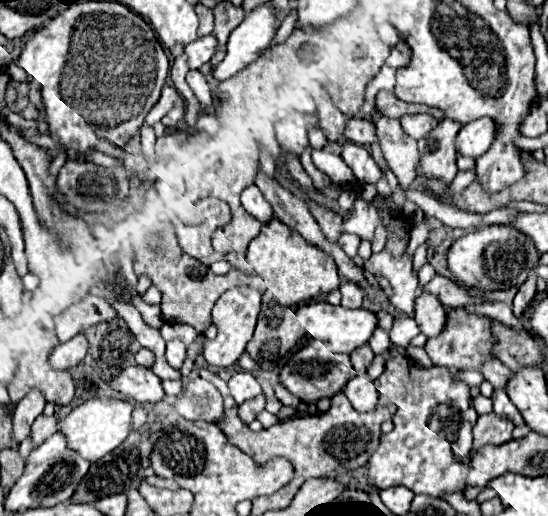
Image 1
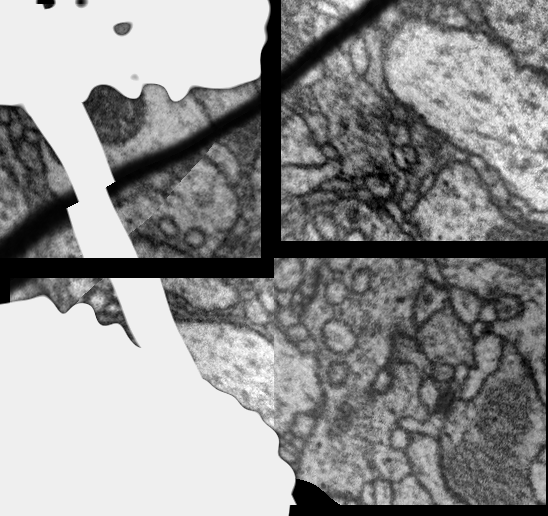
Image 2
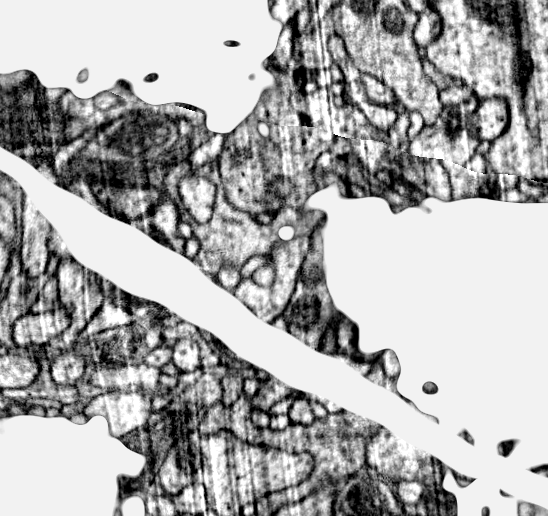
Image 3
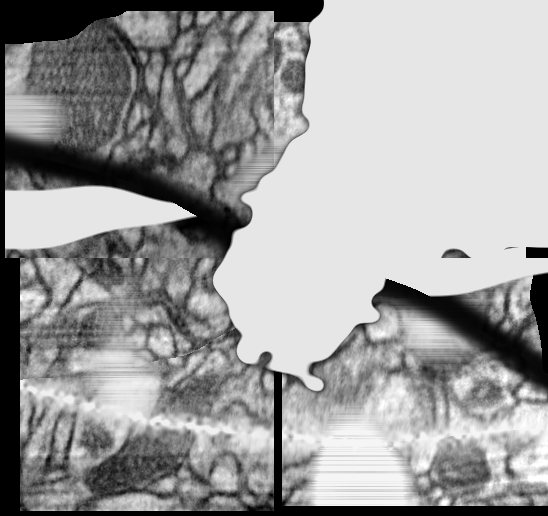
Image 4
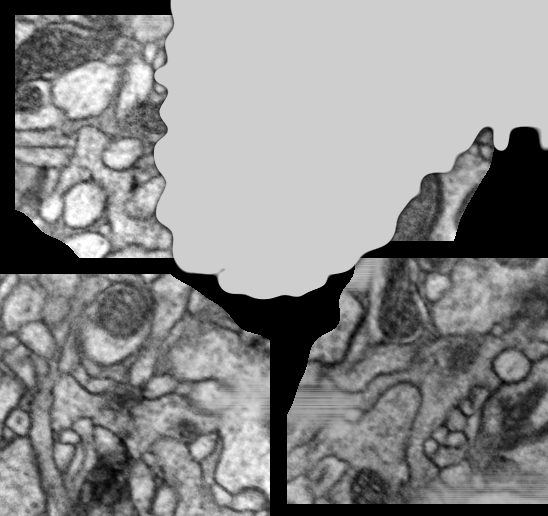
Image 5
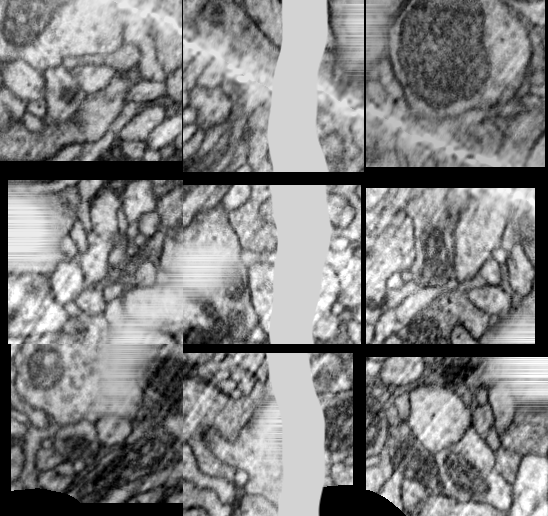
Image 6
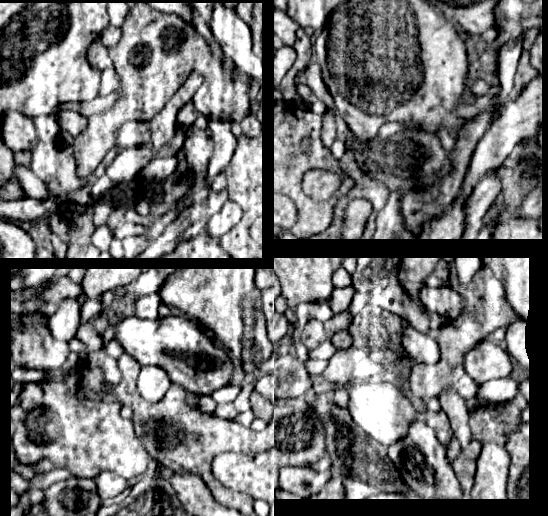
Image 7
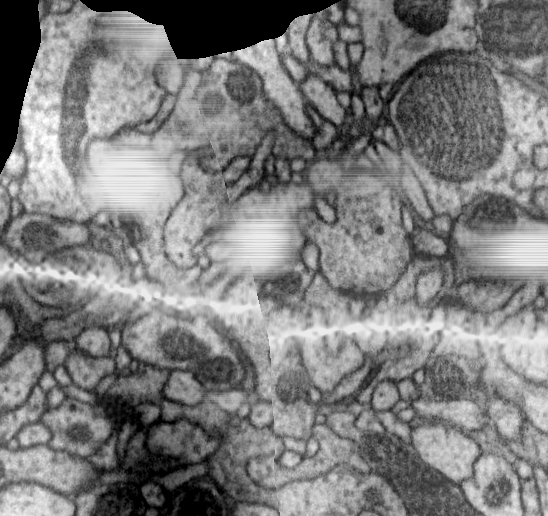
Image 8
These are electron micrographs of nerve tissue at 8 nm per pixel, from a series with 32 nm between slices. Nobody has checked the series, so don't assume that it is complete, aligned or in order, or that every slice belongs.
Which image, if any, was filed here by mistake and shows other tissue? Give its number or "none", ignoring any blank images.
2

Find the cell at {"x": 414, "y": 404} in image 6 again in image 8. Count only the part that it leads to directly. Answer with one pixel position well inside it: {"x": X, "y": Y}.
{"x": 448, "y": 451}

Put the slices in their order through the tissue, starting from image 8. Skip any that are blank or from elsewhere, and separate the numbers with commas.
8, 4, 3, 5, 7, 1, 6

